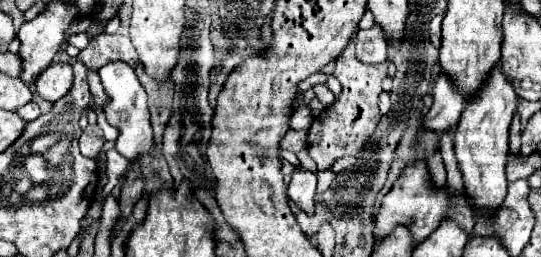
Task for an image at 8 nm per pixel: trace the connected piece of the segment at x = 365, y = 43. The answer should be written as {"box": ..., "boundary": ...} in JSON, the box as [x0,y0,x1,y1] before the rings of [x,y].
{"box":[355,24,387,64],"boundary":[[[377,24],[369,30],[359,30],[355,34],[355,48],[357,48],[357,58],[365,64],[379,64],[387,60],[387,40],[383,36],[381,26]]]}

